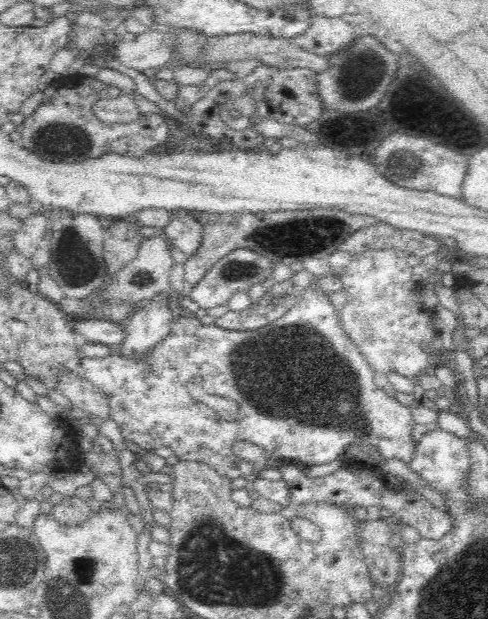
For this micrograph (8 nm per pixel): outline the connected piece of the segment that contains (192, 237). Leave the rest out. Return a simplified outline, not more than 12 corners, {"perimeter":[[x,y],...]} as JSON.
{"perimeter":[[178,211],[166,237],[190,260],[202,246],[204,230]]}

